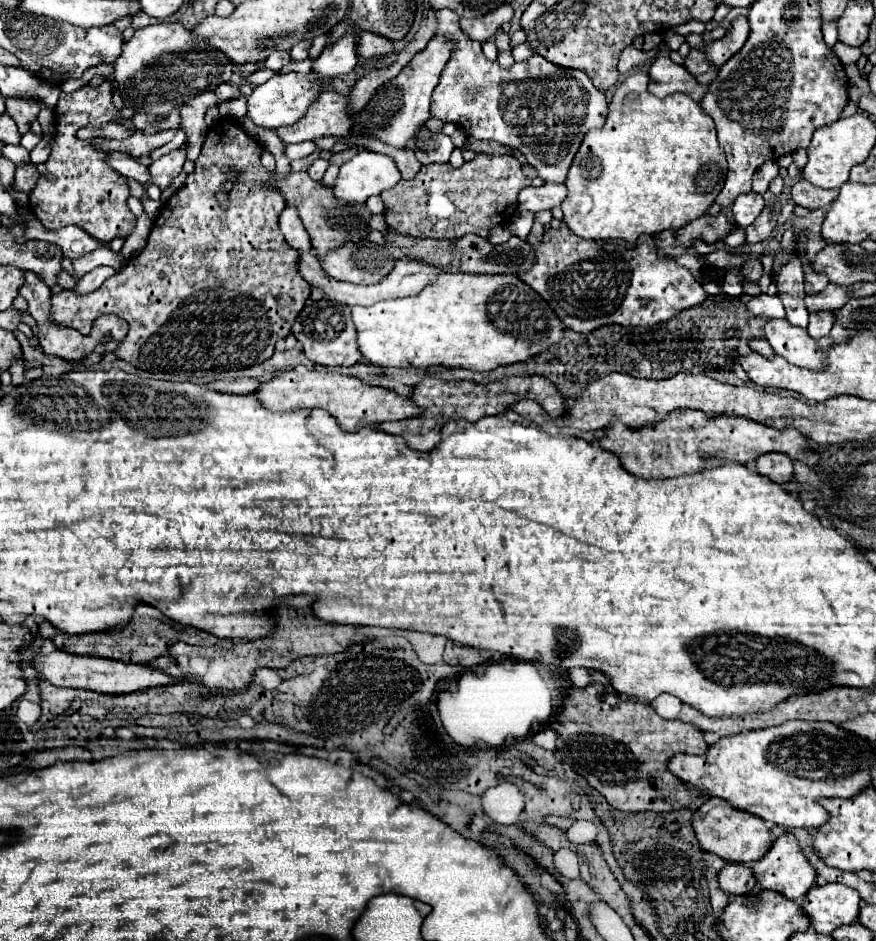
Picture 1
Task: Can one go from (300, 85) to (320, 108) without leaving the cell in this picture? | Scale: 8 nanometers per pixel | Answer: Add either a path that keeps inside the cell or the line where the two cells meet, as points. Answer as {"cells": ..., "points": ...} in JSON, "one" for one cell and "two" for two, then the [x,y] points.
{"cells":"two","points":[[275,129],[295,124],[299,117],[304,116],[308,106],[328,88]]}

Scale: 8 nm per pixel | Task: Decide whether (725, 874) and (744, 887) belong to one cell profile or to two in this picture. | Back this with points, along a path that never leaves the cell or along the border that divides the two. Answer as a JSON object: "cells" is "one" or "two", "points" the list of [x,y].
{"cells":"one","points":[[732,885]]}

